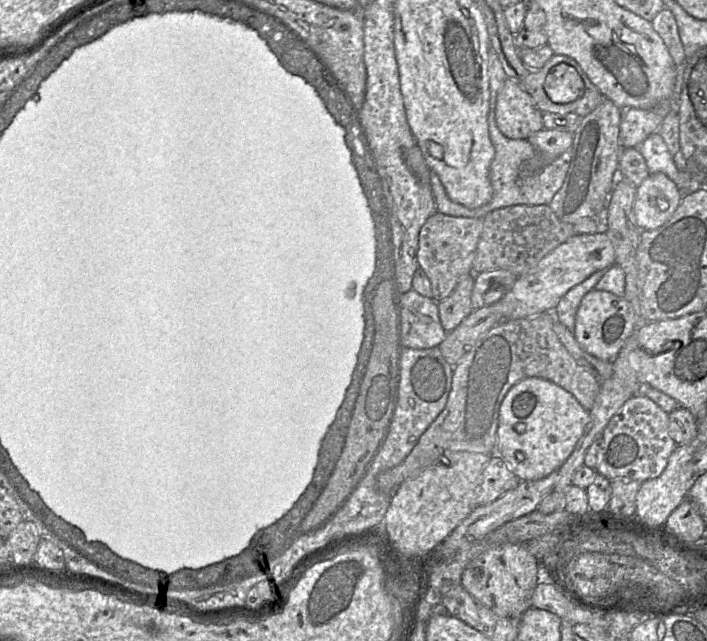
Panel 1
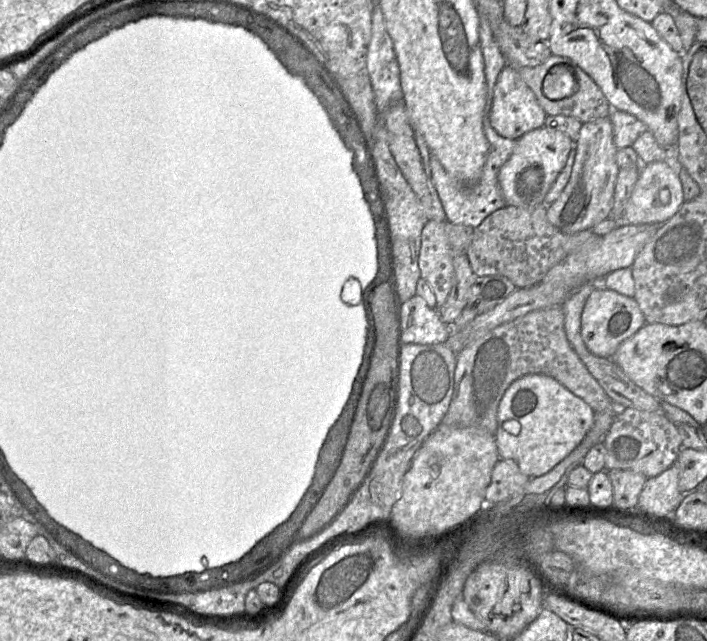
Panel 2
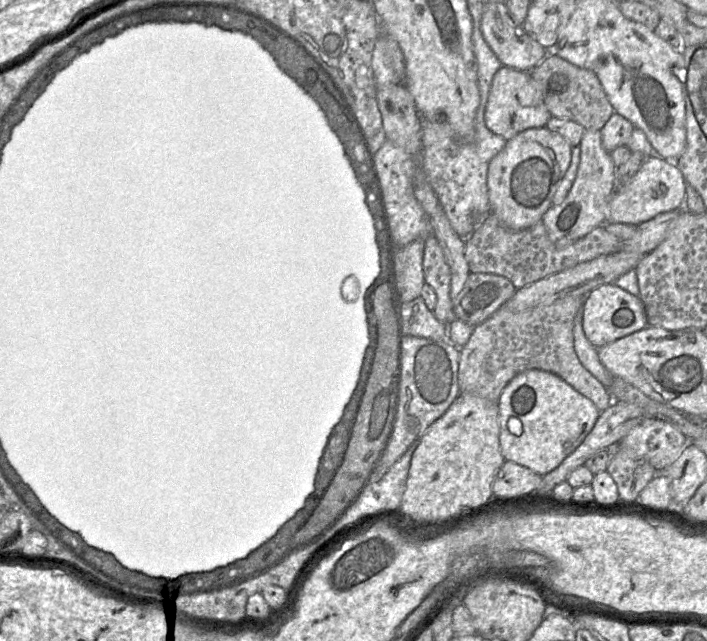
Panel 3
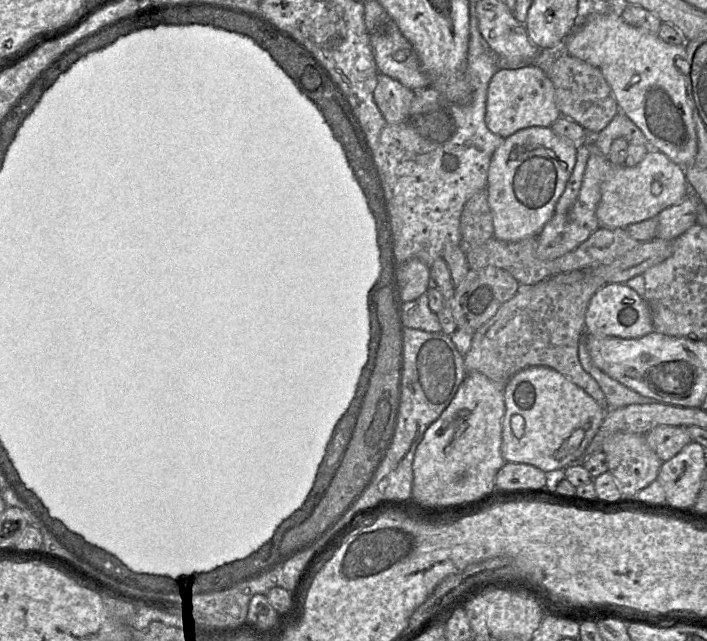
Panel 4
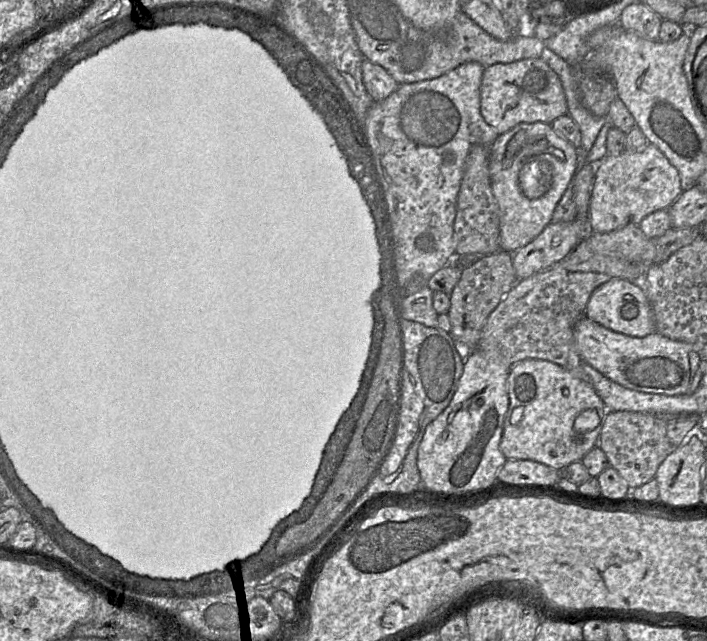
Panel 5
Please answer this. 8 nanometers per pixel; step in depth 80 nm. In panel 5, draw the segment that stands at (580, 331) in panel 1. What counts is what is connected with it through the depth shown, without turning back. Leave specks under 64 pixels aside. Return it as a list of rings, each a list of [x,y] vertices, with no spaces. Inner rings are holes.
[[[611,279],[597,287],[588,300],[585,315],[613,332],[631,337],[645,337],[655,332],[653,314],[646,295],[626,279]]]

